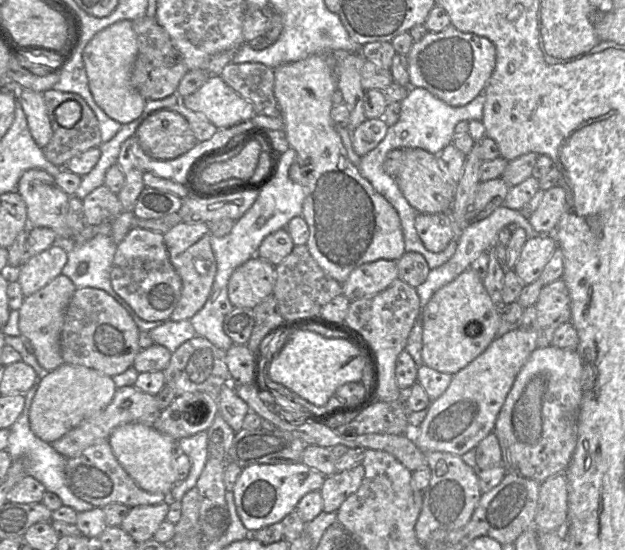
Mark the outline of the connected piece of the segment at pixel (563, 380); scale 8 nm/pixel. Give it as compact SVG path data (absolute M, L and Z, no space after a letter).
M550 345L531 352L507 394L493 429L506 472L538 483L565 473L577 445L583 368L582 358L574 349Z

